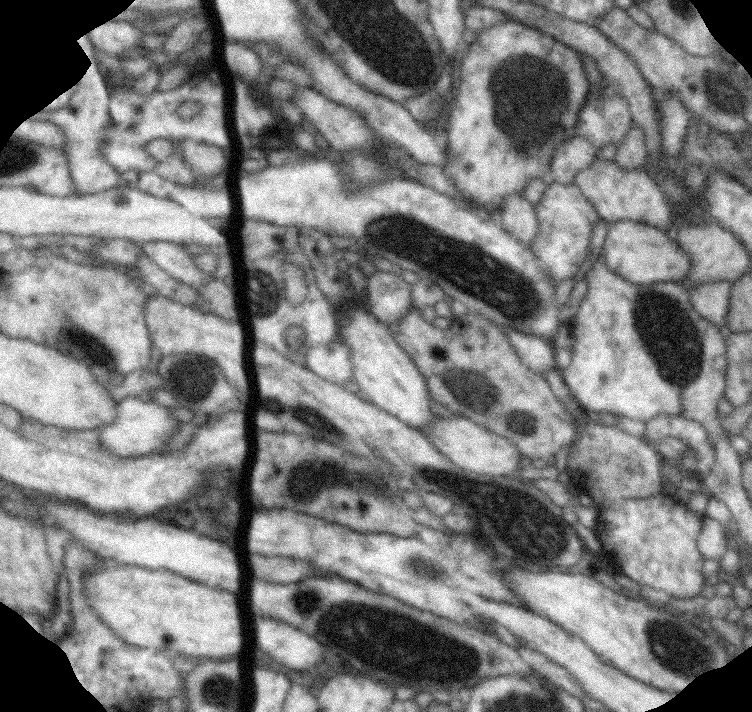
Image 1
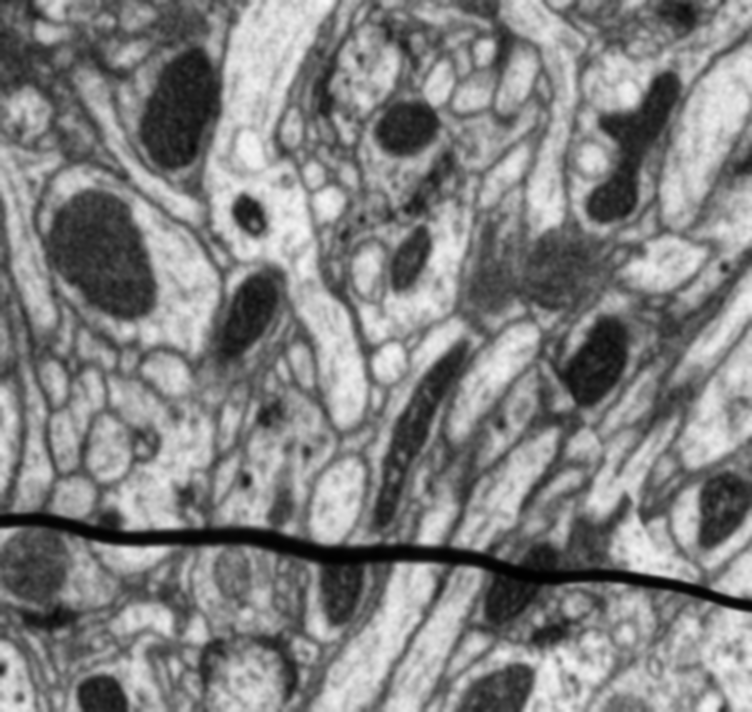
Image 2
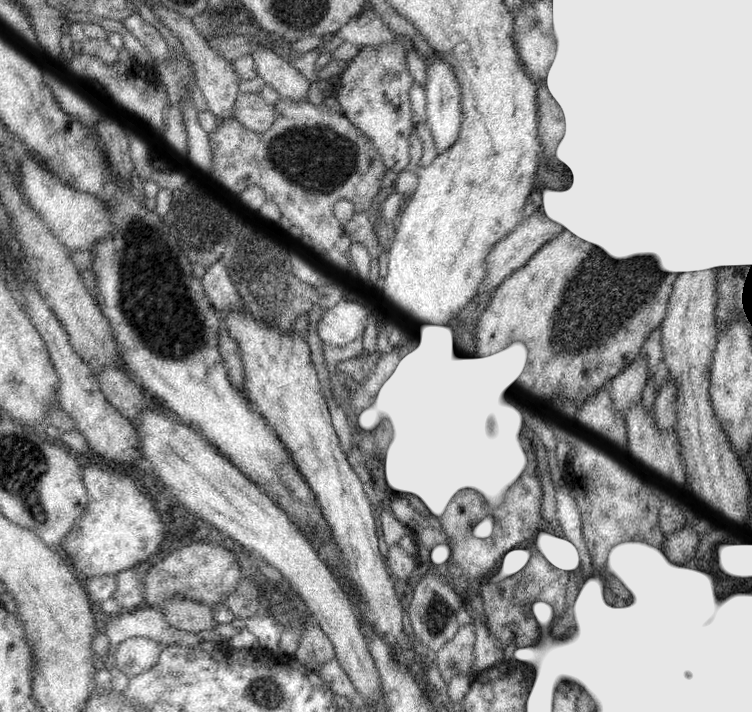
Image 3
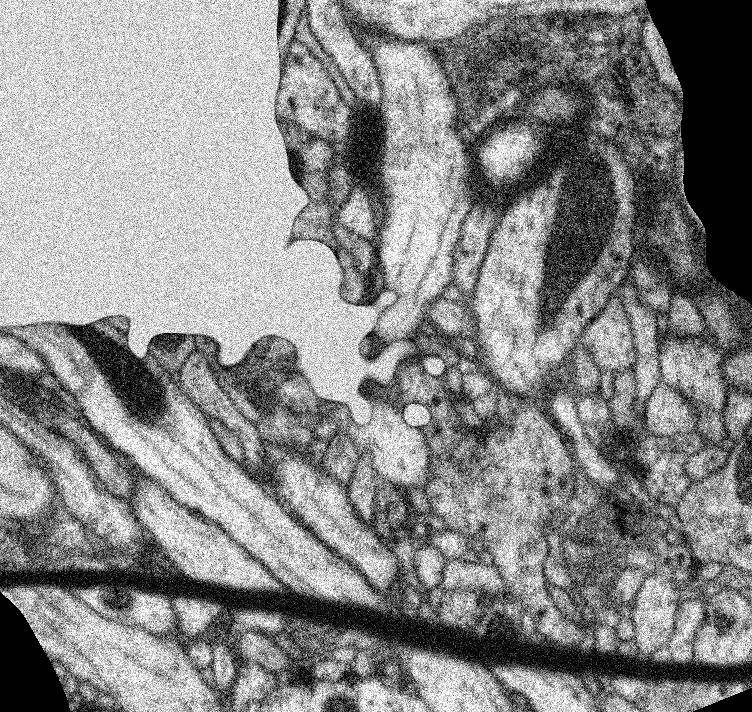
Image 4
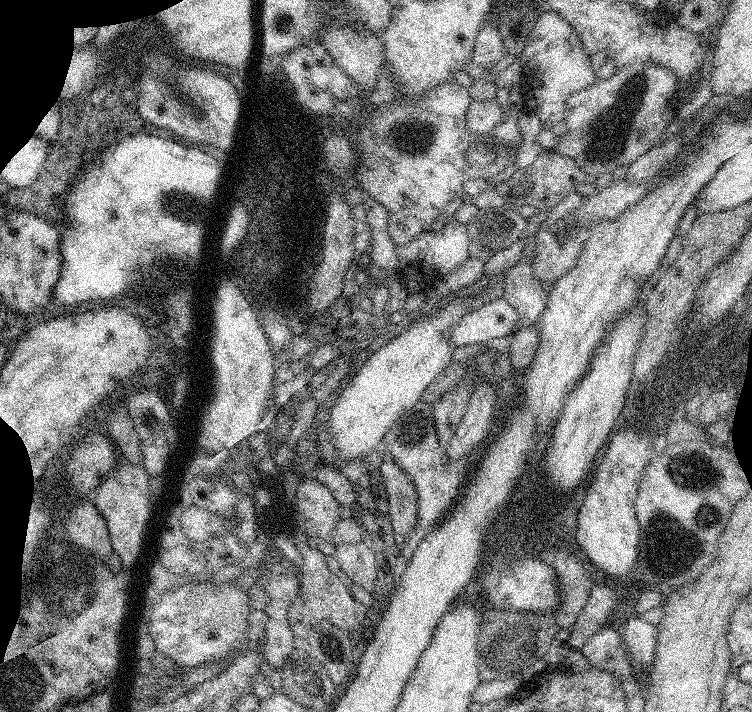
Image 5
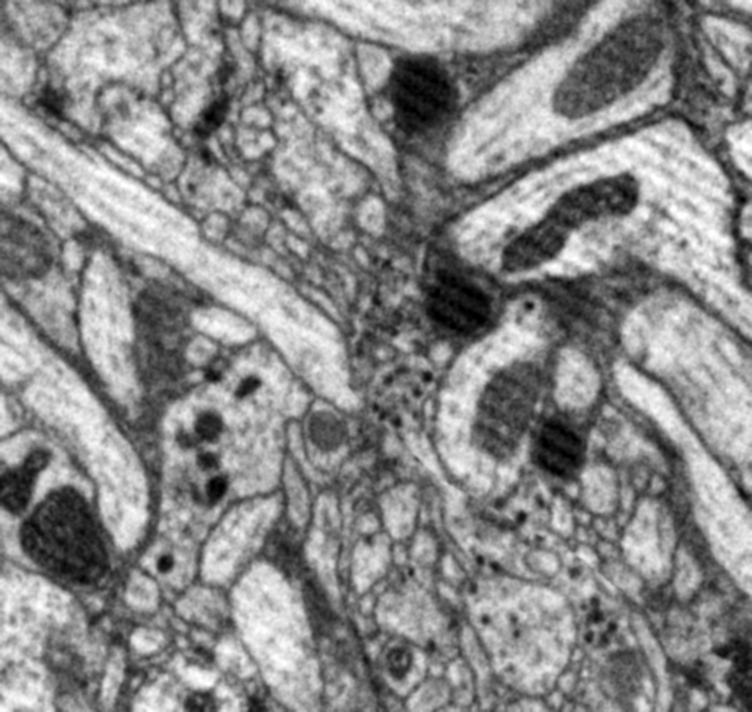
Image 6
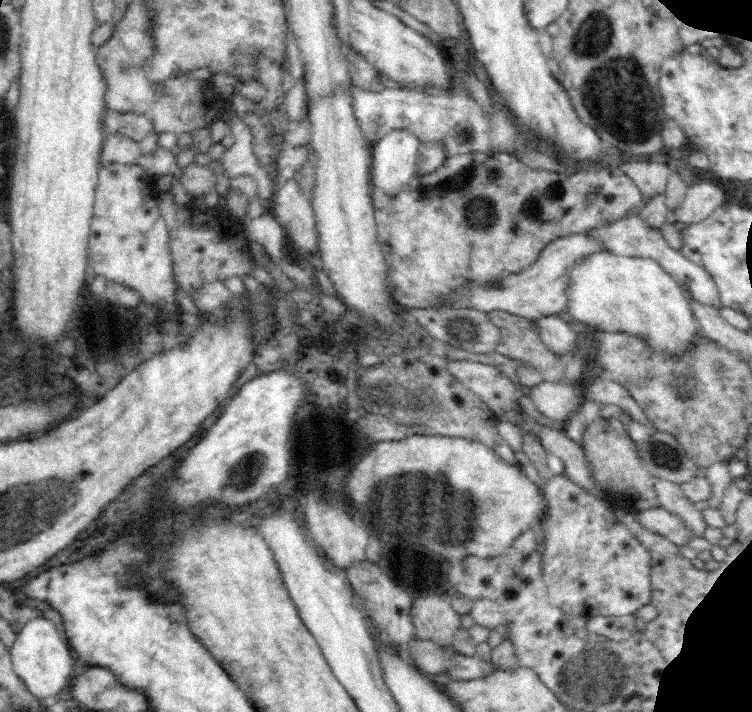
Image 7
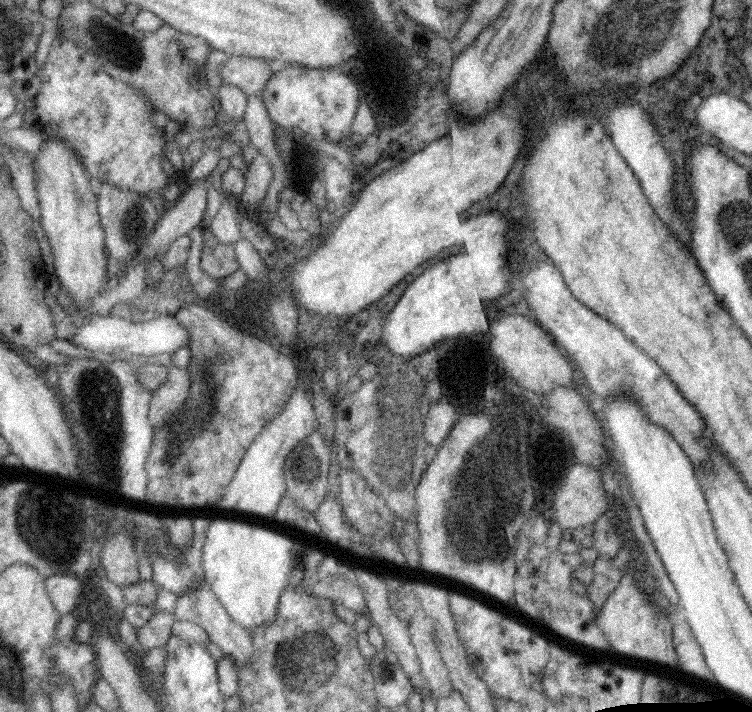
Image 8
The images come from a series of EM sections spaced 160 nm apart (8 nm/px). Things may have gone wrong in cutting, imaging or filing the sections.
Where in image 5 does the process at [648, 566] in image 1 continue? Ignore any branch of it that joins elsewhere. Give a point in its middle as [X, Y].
[279, 709]

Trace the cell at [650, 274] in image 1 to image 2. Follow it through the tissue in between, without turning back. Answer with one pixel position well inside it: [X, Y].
[108, 454]

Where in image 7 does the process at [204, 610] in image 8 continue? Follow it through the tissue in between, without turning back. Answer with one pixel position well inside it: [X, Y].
[748, 348]

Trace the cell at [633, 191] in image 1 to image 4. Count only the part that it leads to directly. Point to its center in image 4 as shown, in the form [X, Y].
[692, 367]

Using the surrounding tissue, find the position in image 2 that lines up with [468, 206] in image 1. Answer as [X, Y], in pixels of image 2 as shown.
[196, 305]

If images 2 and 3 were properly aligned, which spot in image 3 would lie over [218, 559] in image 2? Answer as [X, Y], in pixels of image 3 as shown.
[538, 583]

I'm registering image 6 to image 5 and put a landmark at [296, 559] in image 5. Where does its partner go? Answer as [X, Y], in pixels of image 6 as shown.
[436, 564]

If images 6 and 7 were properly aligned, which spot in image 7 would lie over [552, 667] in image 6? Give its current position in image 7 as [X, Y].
[606, 602]

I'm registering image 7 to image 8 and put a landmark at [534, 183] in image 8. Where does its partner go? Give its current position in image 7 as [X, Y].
[174, 469]

